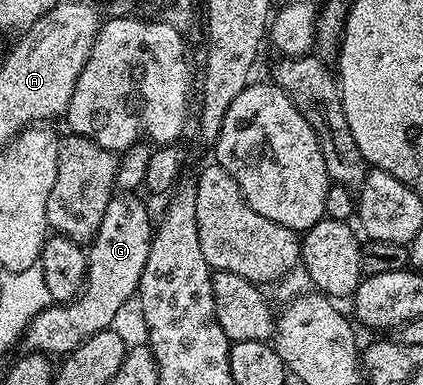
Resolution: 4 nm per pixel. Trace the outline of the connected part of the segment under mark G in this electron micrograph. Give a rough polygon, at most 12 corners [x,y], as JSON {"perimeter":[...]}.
{"perimeter":[[132,192],[106,204],[79,294],[23,349],[63,356],[137,297],[154,233]]}

